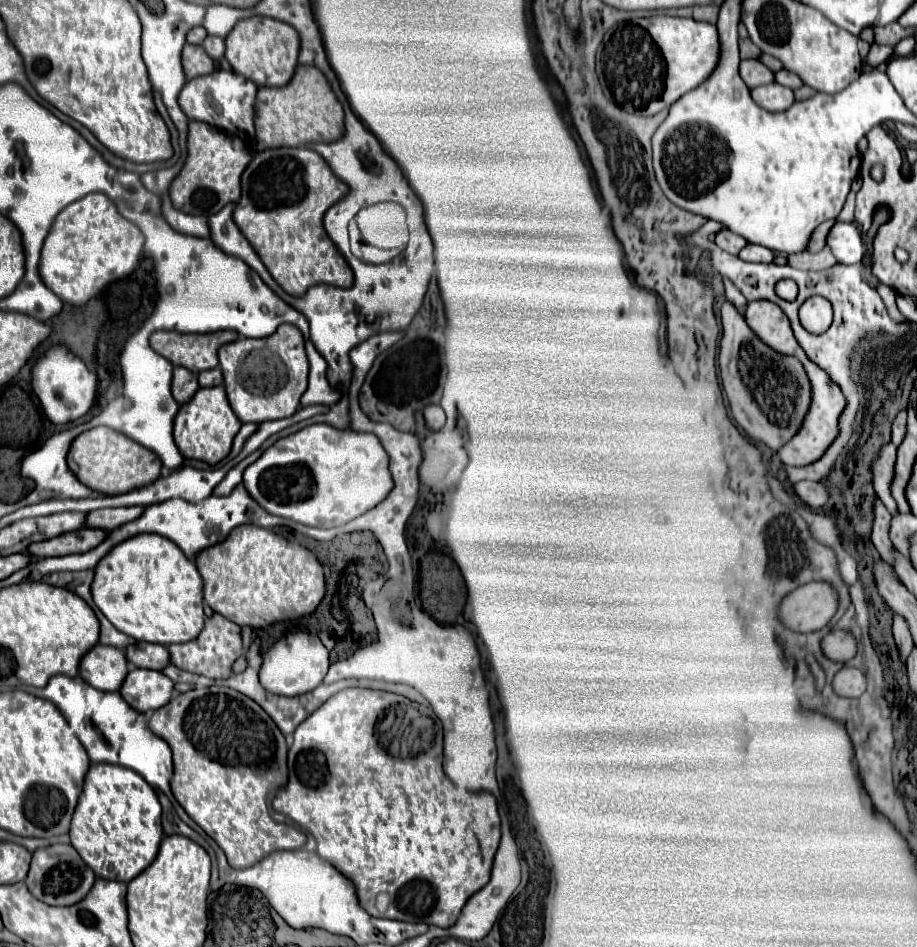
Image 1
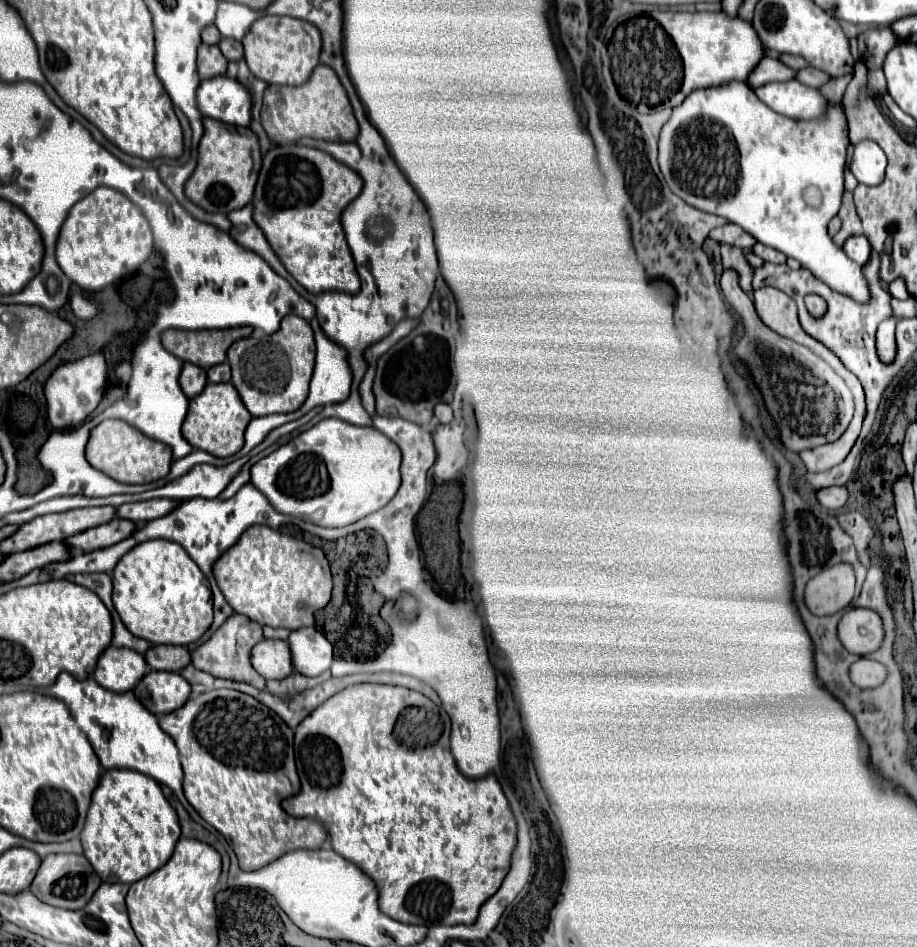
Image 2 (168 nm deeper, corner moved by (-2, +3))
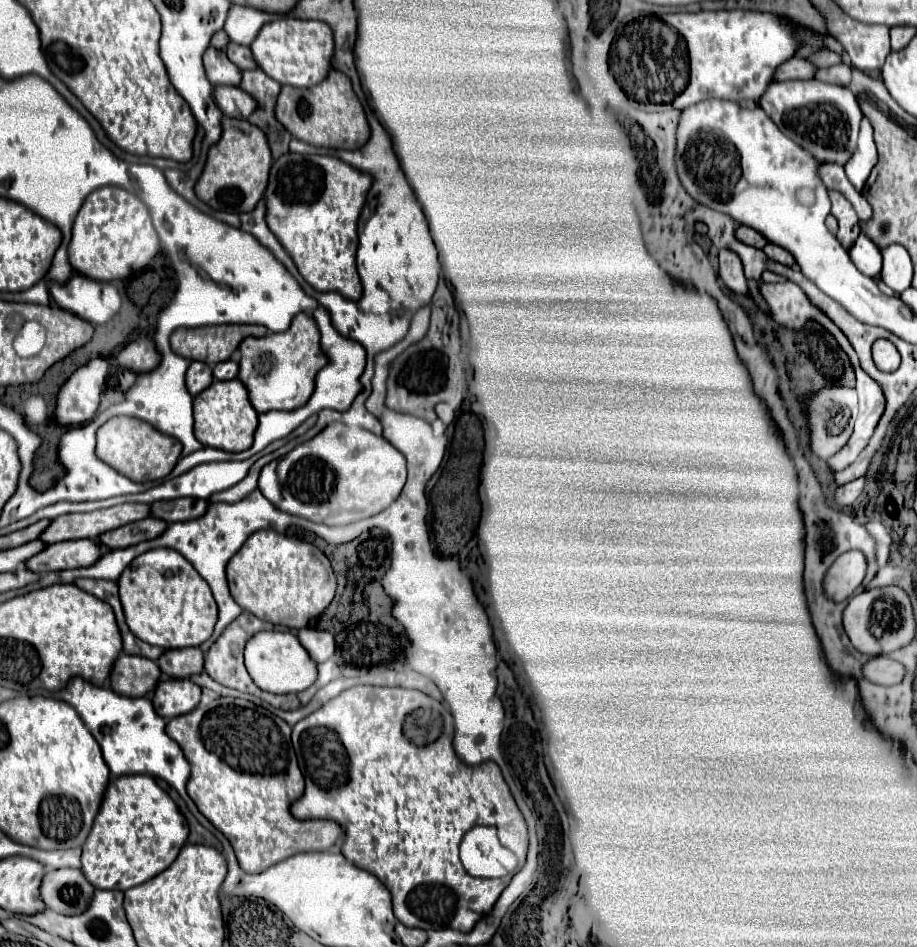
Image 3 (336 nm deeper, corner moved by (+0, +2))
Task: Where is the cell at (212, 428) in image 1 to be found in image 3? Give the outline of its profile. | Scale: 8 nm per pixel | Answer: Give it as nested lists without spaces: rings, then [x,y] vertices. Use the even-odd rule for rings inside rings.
[[[214,381],[206,391],[194,397],[194,435],[204,447],[214,447],[230,453],[246,451],[252,445],[258,427],[258,413],[252,409],[246,387],[238,381]]]

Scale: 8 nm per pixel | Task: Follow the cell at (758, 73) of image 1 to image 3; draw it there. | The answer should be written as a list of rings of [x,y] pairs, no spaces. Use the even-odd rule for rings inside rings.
[[[792,57],[788,61],[784,61],[776,71],[774,71],[774,79],[776,81],[786,81],[786,79],[812,79],[814,77],[814,67],[810,67],[810,63],[806,63],[806,59],[798,59]]]

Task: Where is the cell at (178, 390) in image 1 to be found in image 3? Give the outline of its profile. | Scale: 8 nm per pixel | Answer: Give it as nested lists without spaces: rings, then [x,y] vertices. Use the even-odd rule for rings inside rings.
[[[192,361],[188,371],[186,371],[186,387],[192,397],[196,397],[200,391],[204,391],[210,383],[214,381],[212,377],[212,367],[200,361]]]

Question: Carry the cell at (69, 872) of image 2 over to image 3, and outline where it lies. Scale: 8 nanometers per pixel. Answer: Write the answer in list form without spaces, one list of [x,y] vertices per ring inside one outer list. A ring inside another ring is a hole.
[[[50,869],[42,879],[40,895],[48,909],[62,915],[78,915],[88,909],[94,887],[80,869]]]

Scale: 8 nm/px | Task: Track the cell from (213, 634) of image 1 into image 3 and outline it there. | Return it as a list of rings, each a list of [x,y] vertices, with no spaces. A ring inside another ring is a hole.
[[[242,613],[240,617],[236,617],[226,629],[224,633],[214,641],[214,645],[208,649],[208,653],[204,655],[204,671],[218,683],[226,685],[226,687],[232,687],[232,689],[238,689],[238,691],[244,691],[244,693],[250,693],[250,695],[256,695],[260,697],[262,701],[270,703],[272,707],[278,707],[278,709],[284,709],[284,711],[292,711],[292,709],[298,709],[300,707],[300,701],[296,695],[272,695],[272,693],[266,693],[262,691],[248,675],[246,667],[244,667],[244,645],[246,645],[246,639],[250,639],[252,635],[256,635],[258,631],[270,631],[274,629],[272,623],[268,621],[262,621],[258,619],[256,615],[250,615],[250,613]]]

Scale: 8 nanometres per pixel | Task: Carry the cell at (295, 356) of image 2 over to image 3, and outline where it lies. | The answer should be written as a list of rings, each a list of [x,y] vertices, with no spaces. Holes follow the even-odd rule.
[[[298,313],[292,319],[290,327],[282,333],[268,333],[266,337],[246,337],[240,343],[238,351],[238,379],[246,385],[250,403],[258,413],[266,413],[272,409],[292,411],[302,407],[314,391],[316,373],[322,365],[326,365],[326,357],[320,349],[320,333],[316,321],[306,313]]]

